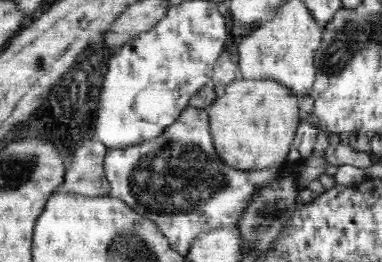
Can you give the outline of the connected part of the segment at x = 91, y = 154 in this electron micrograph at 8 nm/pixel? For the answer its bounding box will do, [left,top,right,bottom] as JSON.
[64,141,110,196]

